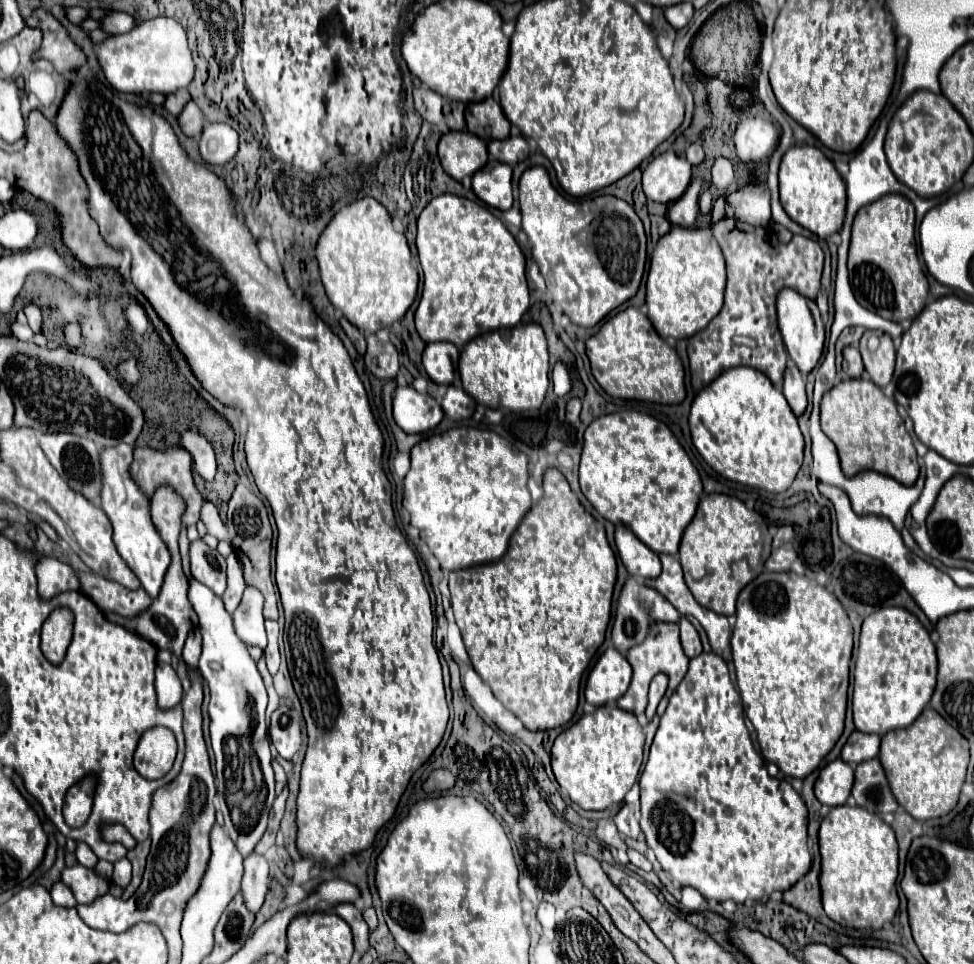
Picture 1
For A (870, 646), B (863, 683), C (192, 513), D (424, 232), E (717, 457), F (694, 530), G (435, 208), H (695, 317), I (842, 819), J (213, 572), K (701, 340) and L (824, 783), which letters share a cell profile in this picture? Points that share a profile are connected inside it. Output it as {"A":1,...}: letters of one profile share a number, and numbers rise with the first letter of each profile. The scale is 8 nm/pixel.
{"A":1,"B":1,"C":2,"D":3,"E":4,"F":5,"G":3,"H":6,"I":7,"J":8,"K":9,"L":10}

